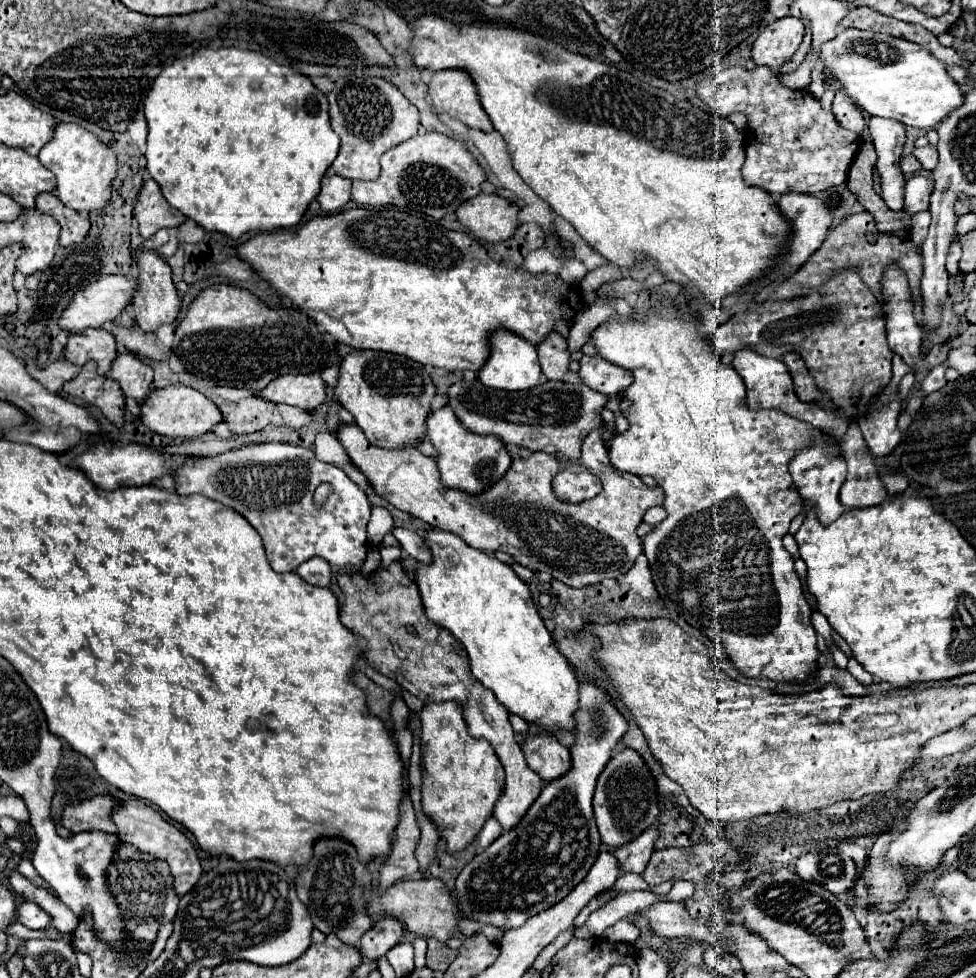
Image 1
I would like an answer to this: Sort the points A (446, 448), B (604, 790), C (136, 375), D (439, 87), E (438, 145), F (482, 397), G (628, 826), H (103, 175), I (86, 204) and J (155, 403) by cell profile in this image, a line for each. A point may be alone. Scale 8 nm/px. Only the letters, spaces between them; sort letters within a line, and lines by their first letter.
A
B G
C
D
E
F
H I
J

